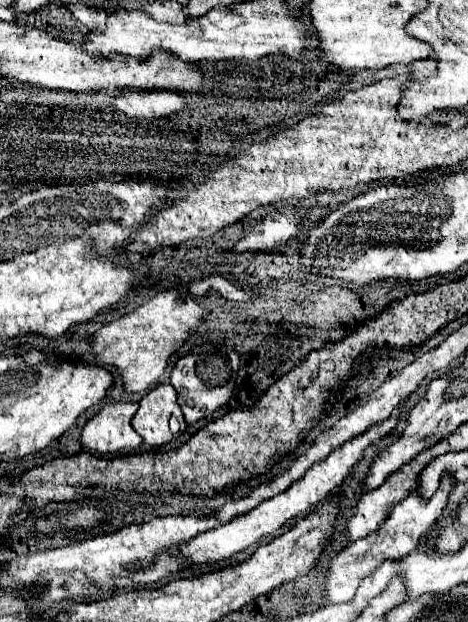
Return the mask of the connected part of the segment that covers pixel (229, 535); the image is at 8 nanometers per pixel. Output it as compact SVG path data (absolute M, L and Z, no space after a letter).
M394 410L392 416L378 424L378 426L372 426L370 430L366 430L364 434L360 434L358 438L352 438L350 442L346 442L346 446L340 446L338 450L334 450L330 454L330 458L322 460L320 464L314 464L298 482L294 482L288 490L284 490L284 494L278 494L270 500L264 500L258 508L250 510L248 514L242 514L240 518L234 518L232 522L220 526L220 528L214 528L214 530L208 530L200 536L196 536L192 542L184 544L182 546L182 552L180 556L186 560L186 562L194 562L196 564L204 564L204 562L220 562L220 560L226 560L242 550L246 550L248 546L256 544L260 538L276 532L280 526L284 526L288 520L292 518L298 518L300 514L304 514L306 510L310 510L312 506L316 506L330 490L334 490L336 486L342 484L342 480L352 472L354 464L364 456L364 448L370 446L372 442L384 438L386 434L390 434L398 422L398 414L400 410Z

